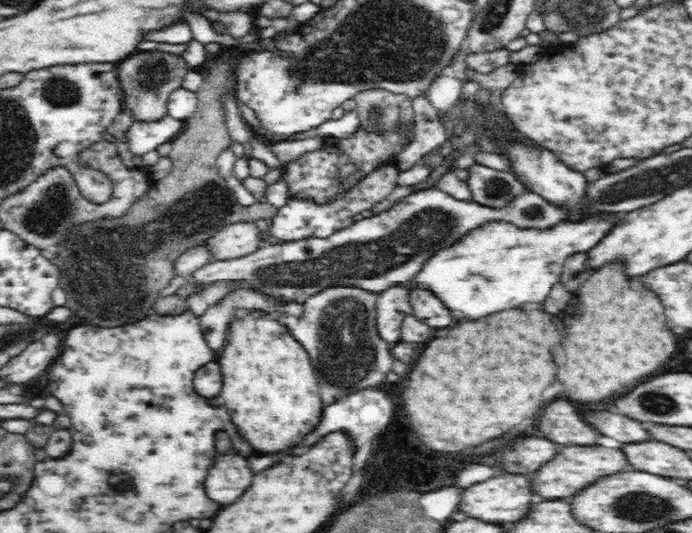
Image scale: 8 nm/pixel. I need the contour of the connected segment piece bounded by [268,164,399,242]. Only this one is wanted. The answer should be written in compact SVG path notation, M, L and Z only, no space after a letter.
M386 164L374 169L369 175L362 177L351 189L338 195L327 203L318 204L314 199L292 197L284 206L278 209L278 214L272 218L268 228L269 235L285 242L308 238L326 238L334 231L354 222L354 216L364 210L370 210L378 202L382 202L396 186L399 170L394 164Z

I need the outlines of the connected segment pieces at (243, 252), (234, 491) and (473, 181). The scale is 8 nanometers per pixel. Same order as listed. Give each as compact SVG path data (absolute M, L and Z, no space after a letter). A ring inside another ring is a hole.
M237 222L228 224L206 240L212 251L212 260L225 261L252 254L260 248L260 231L254 223Z
M230 452L226 456L218 456L218 462L214 470L206 476L206 492L218 502L236 502L242 492L250 486L252 482L252 472L248 468L248 462Z
M476 163L468 168L466 185L472 191L472 200L492 208L504 208L527 191L526 185L514 173Z

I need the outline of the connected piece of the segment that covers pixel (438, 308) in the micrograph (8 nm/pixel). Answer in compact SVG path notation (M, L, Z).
M410 292L408 294L409 303L414 310L413 314L420 322L432 326L432 328L444 328L450 326L450 310L446 310L433 293Z

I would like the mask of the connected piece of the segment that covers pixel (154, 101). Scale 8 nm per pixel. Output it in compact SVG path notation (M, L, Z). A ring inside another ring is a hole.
M162 50L142 52L116 65L118 77L122 81L126 109L132 111L134 120L146 122L164 118L172 92L182 86L186 74L192 70L182 55L162 52Z

